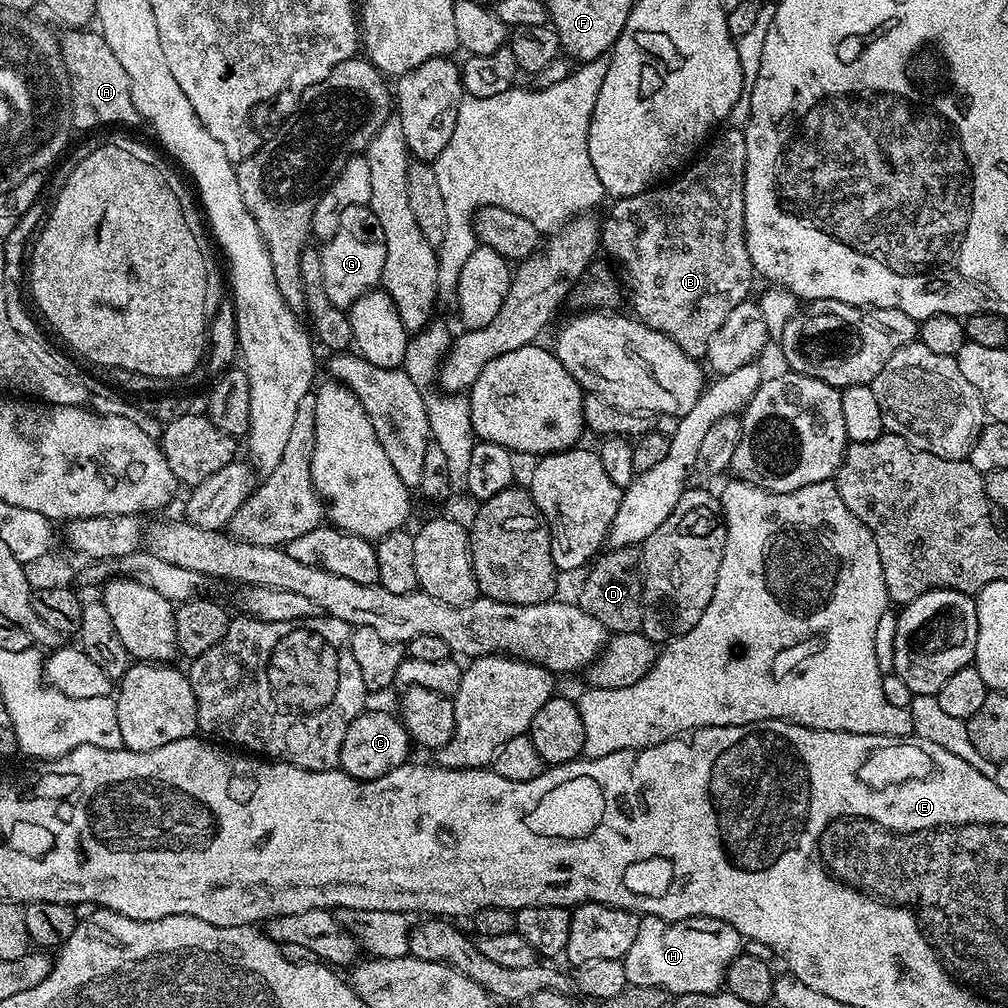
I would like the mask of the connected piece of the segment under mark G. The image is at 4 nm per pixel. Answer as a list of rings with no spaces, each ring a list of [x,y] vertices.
[[[369,205],[346,206],[346,210],[342,210],[338,228],[323,245],[320,257],[326,295],[333,309],[351,308],[362,294],[373,291],[381,283],[386,266],[386,234],[382,234],[382,226],[378,226],[378,218]]]

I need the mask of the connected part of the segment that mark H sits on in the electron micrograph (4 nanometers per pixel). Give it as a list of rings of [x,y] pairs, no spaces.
[[[646,916],[641,919],[638,938],[634,938],[623,962],[629,984],[658,986],[670,994],[706,994],[721,991],[730,962],[741,952],[742,938],[725,920],[705,916],[663,920]]]

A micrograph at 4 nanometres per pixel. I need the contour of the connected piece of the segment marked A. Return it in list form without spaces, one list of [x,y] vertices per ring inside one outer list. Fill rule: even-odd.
[[[68,30],[63,33],[65,36],[58,40],[58,56],[62,61],[62,67],[66,73],[68,87],[73,93],[76,92],[80,97],[75,97],[71,105],[72,127],[80,128],[100,128],[103,124],[132,124],[137,123],[138,115],[136,107],[130,94],[130,78],[126,78],[126,70],[122,70],[122,62],[114,58],[114,50],[106,46],[104,37],[96,30]]]

